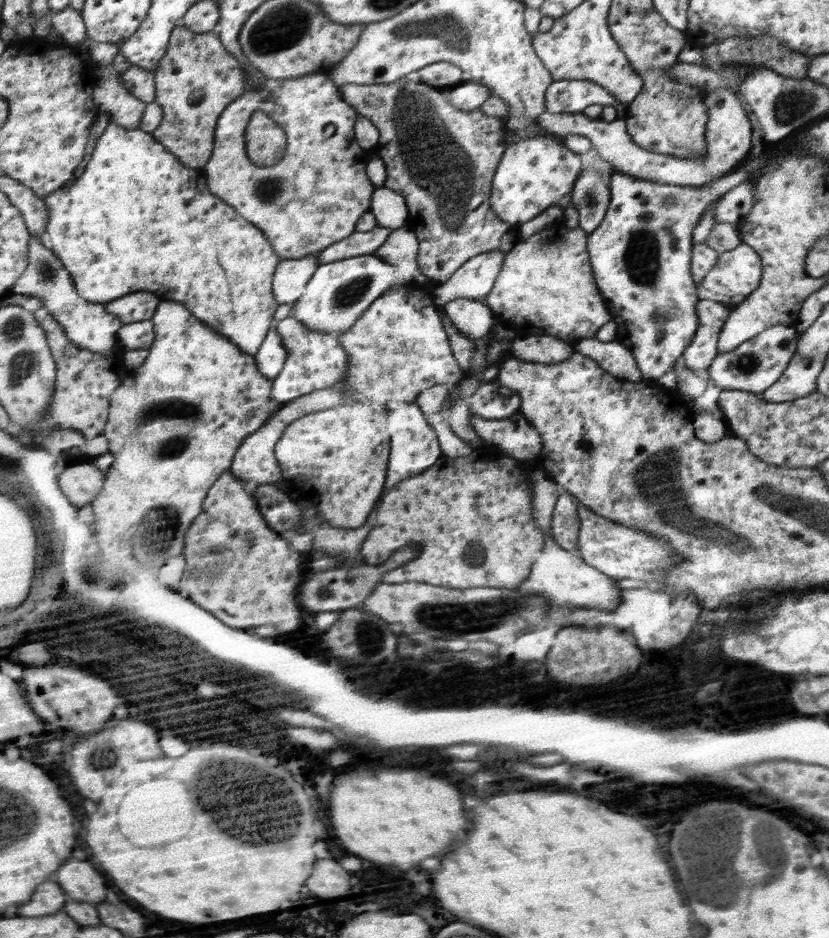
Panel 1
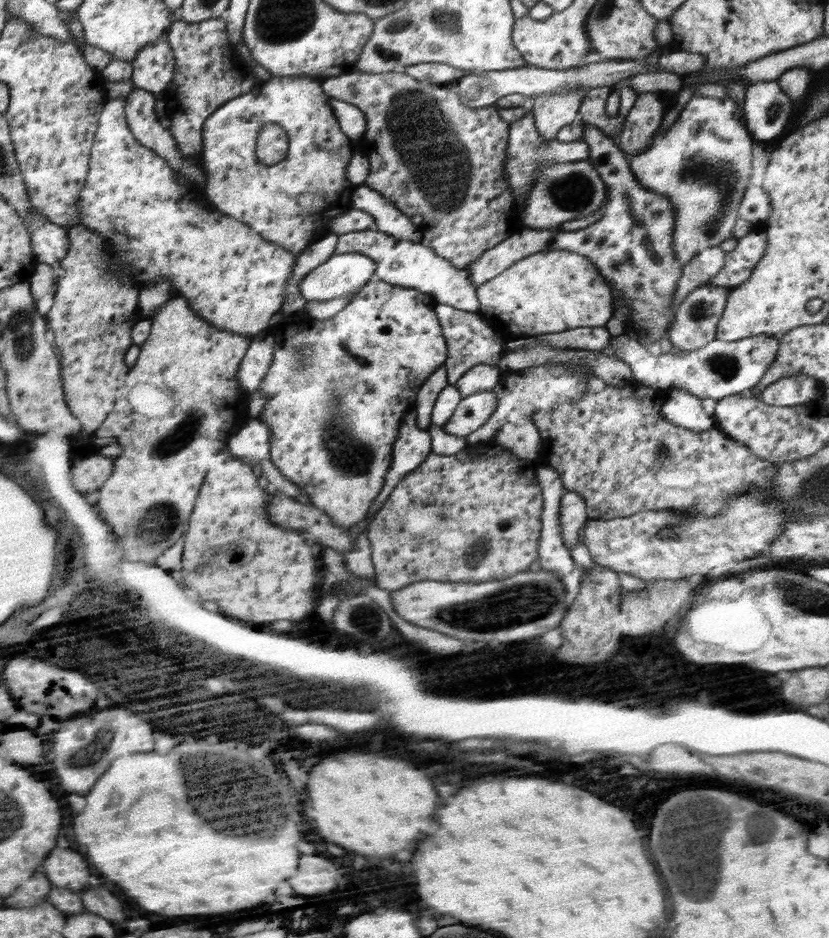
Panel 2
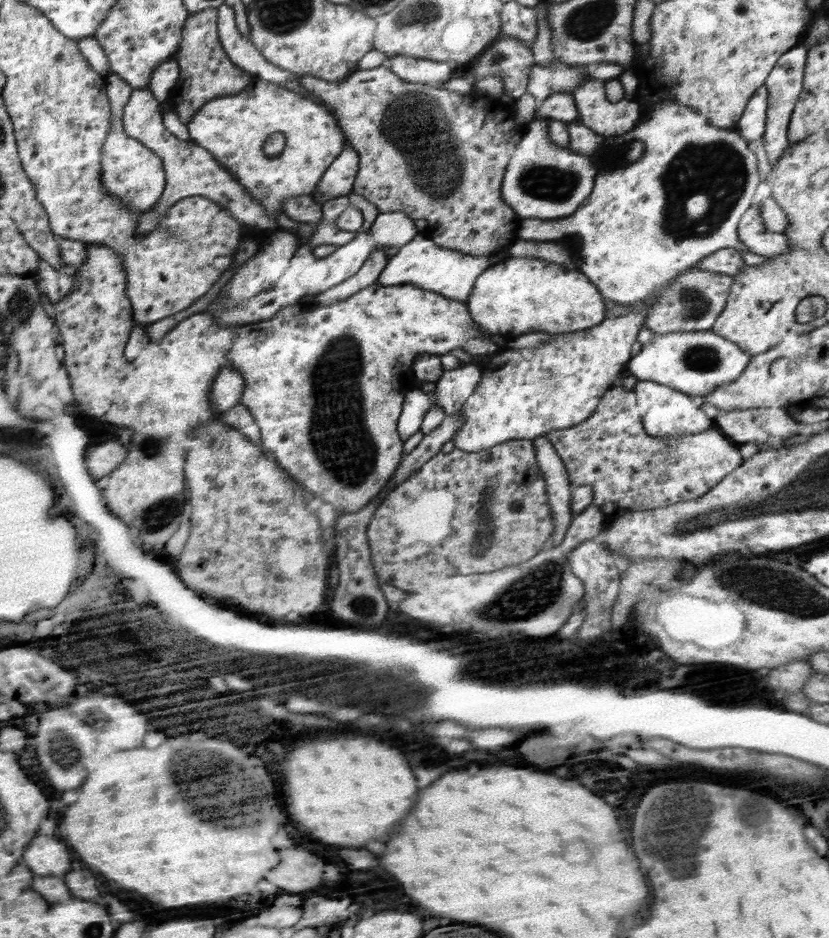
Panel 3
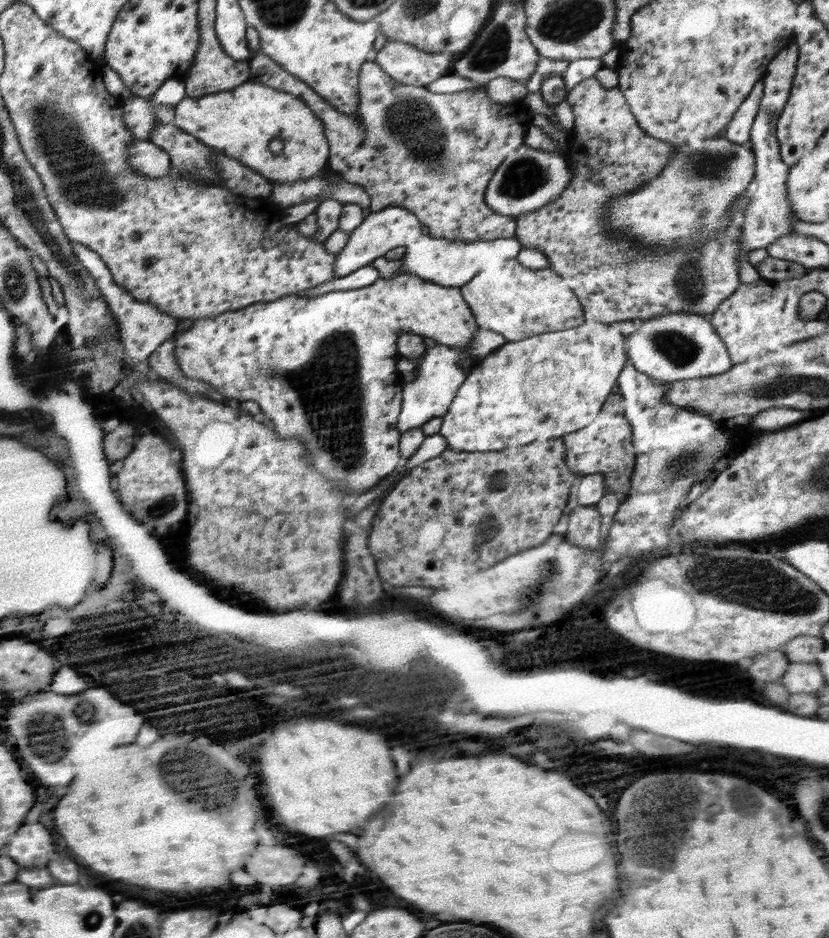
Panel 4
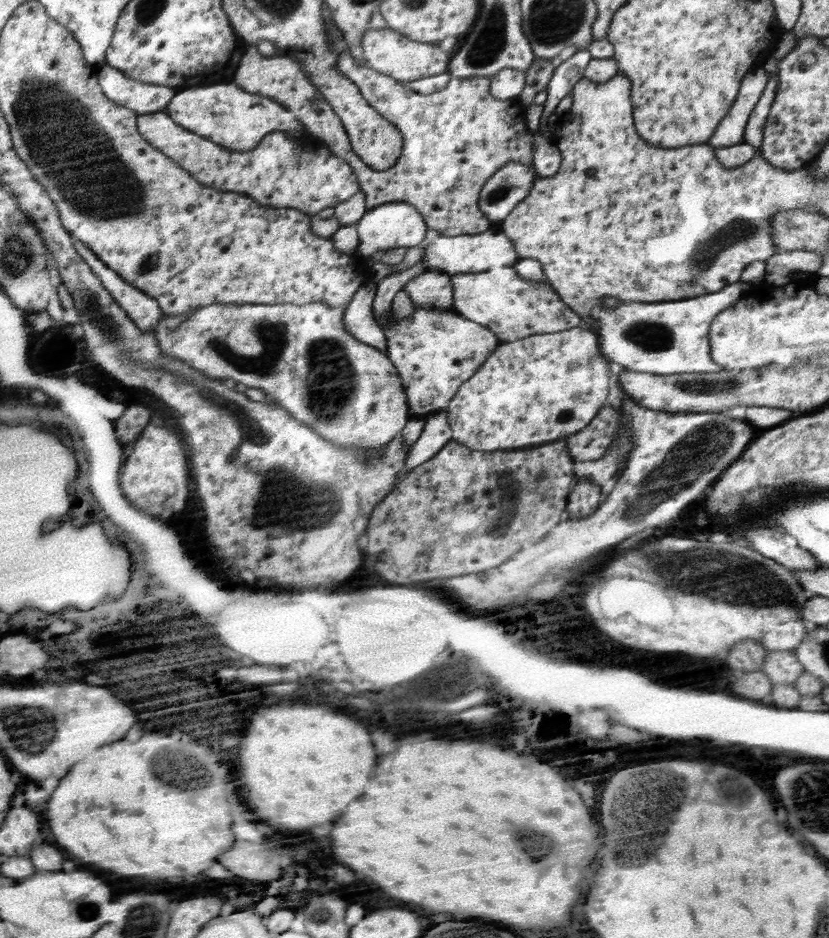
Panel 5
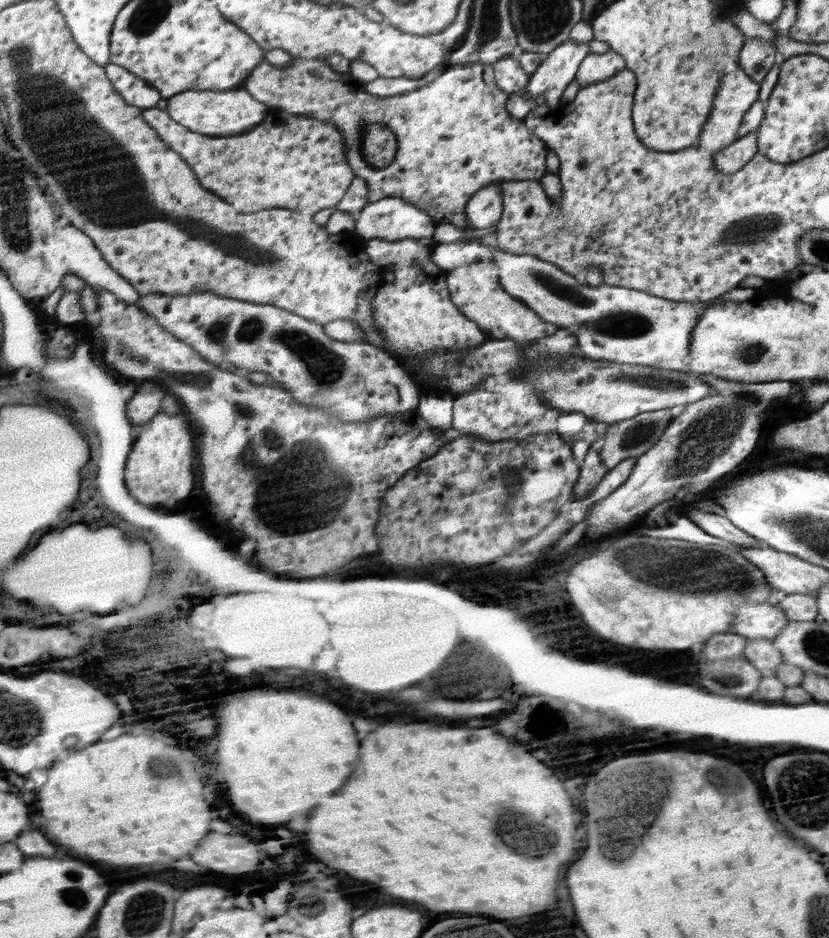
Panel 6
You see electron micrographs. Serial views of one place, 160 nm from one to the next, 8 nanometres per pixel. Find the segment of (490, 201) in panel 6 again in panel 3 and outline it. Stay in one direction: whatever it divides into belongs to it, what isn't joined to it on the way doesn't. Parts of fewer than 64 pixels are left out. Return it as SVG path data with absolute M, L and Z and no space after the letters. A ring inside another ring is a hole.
M535 117L527 129L529 133L518 146L514 162L506 171L506 182L502 182L501 194L506 194L506 202L514 206L514 212L521 219L552 220L570 216L588 200L600 172L590 156L562 148L549 139L550 118Z

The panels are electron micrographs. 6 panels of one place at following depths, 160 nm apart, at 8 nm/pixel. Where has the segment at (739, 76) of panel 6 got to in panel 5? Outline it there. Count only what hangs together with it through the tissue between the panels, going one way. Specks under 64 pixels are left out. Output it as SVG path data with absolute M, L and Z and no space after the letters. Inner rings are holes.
M763 67L748 73L741 82L738 94L726 113L718 123L714 134L706 144L713 148L726 147L743 142L744 129L750 113L762 96L769 77Z

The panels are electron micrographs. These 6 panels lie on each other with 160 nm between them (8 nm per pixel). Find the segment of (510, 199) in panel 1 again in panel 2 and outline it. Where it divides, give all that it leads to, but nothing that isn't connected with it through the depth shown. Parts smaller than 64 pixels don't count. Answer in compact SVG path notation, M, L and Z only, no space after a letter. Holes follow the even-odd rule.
M528 103L528 111L522 118L510 124L509 138L510 145L507 148L507 164L505 172L509 180L509 186L513 190L513 198L516 208L520 214L523 212L525 198L529 195L533 182L537 179L537 172L546 165L552 163L576 162L584 159L589 160L589 144L582 139L577 141L560 142L555 140L545 140L538 134L532 107Z

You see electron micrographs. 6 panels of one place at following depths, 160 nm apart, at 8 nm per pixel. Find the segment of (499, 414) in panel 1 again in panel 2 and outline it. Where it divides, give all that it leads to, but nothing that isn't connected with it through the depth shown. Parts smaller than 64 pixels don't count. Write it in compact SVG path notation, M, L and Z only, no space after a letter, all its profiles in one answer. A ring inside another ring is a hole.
M494 390L471 394L458 403L455 413L441 428L452 436L467 437L492 414L496 405Z

